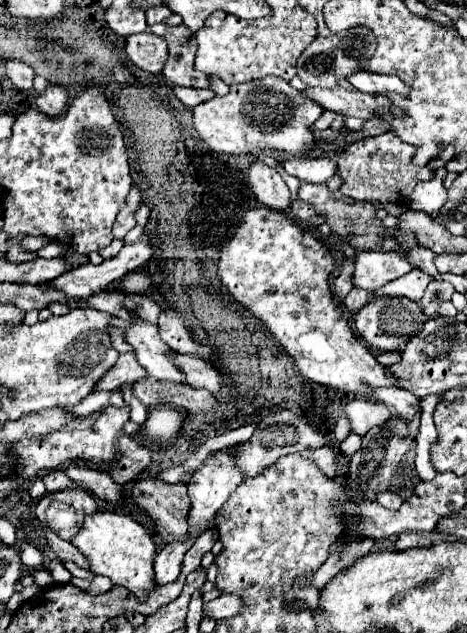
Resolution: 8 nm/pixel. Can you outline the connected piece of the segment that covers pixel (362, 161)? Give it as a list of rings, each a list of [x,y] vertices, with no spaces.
[[[383,133],[365,141],[351,145],[347,151],[337,155],[337,175],[343,179],[341,193],[359,201],[381,201],[381,203],[399,203],[407,201],[413,193],[417,181],[433,179],[433,171],[427,167],[413,165],[411,157],[415,147],[403,143],[397,135]]]

